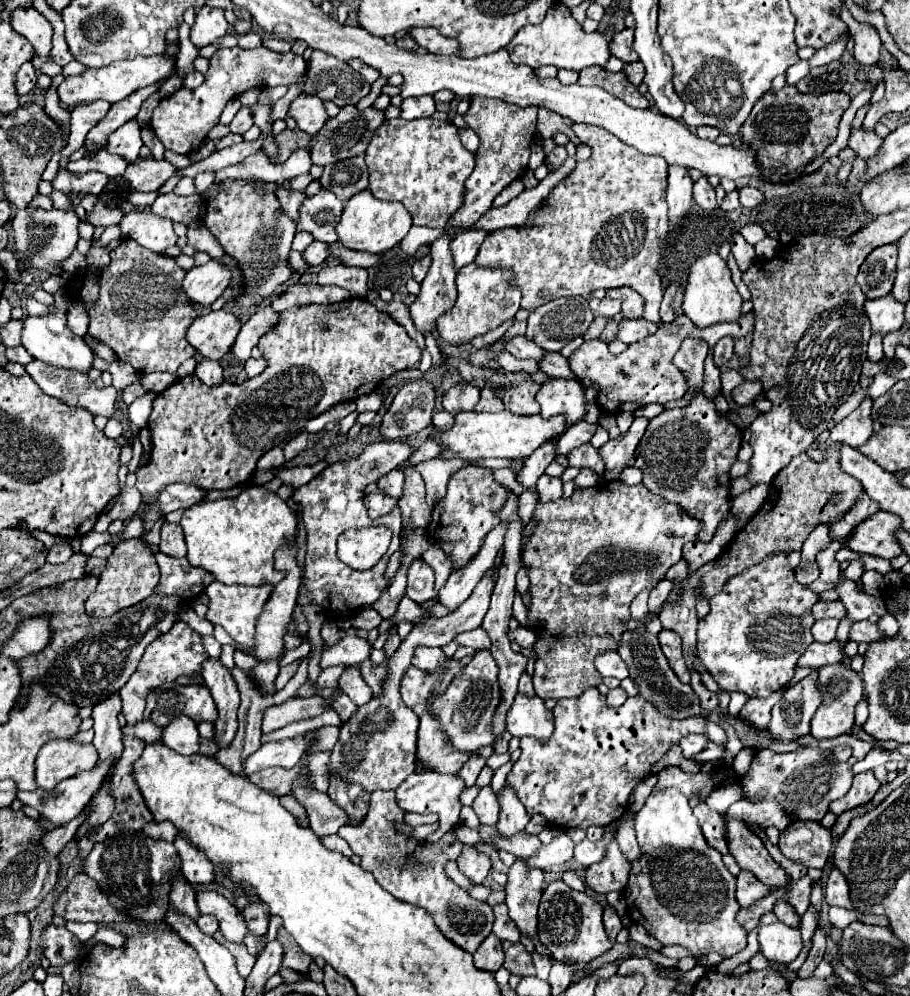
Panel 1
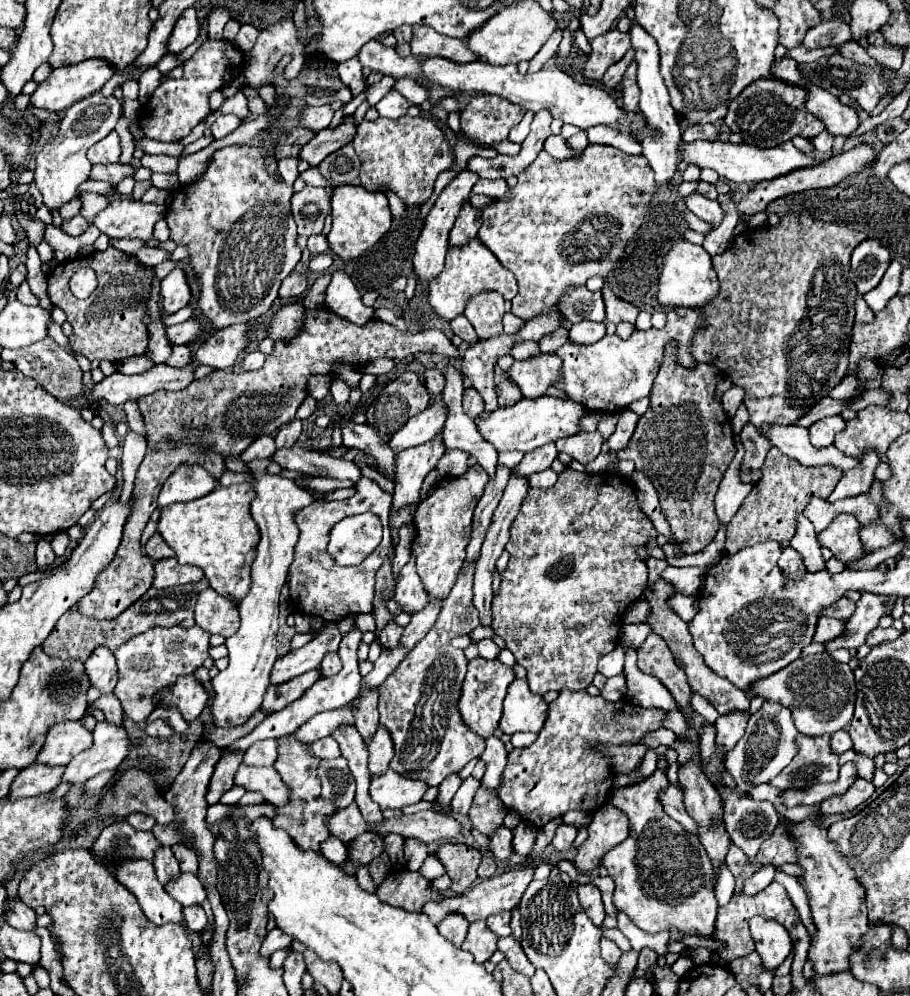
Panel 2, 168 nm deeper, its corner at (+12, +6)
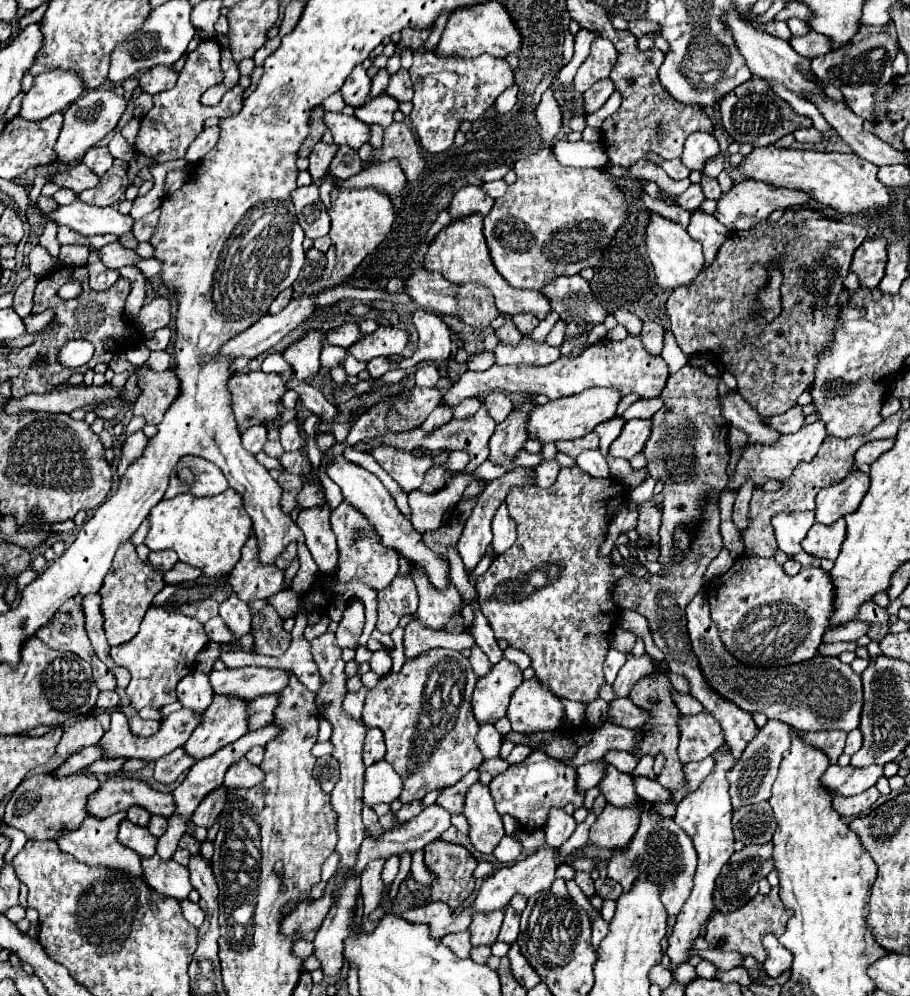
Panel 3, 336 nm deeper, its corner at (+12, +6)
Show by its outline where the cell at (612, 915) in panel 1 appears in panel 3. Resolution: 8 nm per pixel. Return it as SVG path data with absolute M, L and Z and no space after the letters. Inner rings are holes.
M577 872L577 874L575 874L575 882L579 884L579 888L583 890L583 894L585 894L585 896L593 896L593 894L595 894L593 880L591 880L589 872Z

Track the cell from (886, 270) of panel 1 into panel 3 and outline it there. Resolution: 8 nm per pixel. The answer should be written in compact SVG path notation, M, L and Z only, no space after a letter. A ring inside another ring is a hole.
M867 238L855 252L851 270L859 276L861 286L877 288L887 264L887 242L883 238Z

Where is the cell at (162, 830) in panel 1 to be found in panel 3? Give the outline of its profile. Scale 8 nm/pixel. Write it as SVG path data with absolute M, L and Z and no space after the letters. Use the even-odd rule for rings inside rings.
M133 806L133 808L127 810L127 818L129 818L133 824L137 824L137 826L147 826L151 814L149 814L145 808L141 808L141 806Z

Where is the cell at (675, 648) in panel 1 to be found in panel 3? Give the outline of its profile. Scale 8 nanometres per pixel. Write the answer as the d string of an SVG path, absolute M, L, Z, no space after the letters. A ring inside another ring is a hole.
M663 672L663 674L653 674L649 678L641 678L637 682L637 686L633 686L633 690L629 692L629 700L635 706L639 706L641 710L649 712L647 724L643 728L635 730L635 734L637 734L637 750L631 750L631 752L637 758L641 758L643 754L651 754L653 758L657 754L663 754L665 756L665 766L663 766L661 774L657 776L657 782L663 788L669 788L669 790L683 784L683 764L677 758L677 746L679 746L679 726L677 726L677 722L679 722L681 714L679 714L677 706L671 700L671 694L669 694L671 688L673 686L669 682L669 674Z

